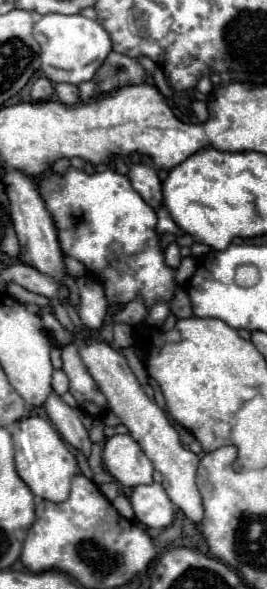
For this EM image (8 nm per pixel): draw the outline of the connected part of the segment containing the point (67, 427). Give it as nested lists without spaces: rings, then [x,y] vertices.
[[[50,394],[46,404],[44,404],[46,412],[48,412],[48,418],[52,420],[52,424],[58,428],[58,432],[62,434],[62,438],[76,446],[86,458],[90,458],[90,438],[88,438],[88,432],[86,428],[82,426],[80,418],[78,418],[78,410],[72,410],[70,406],[66,406],[58,394]]]

